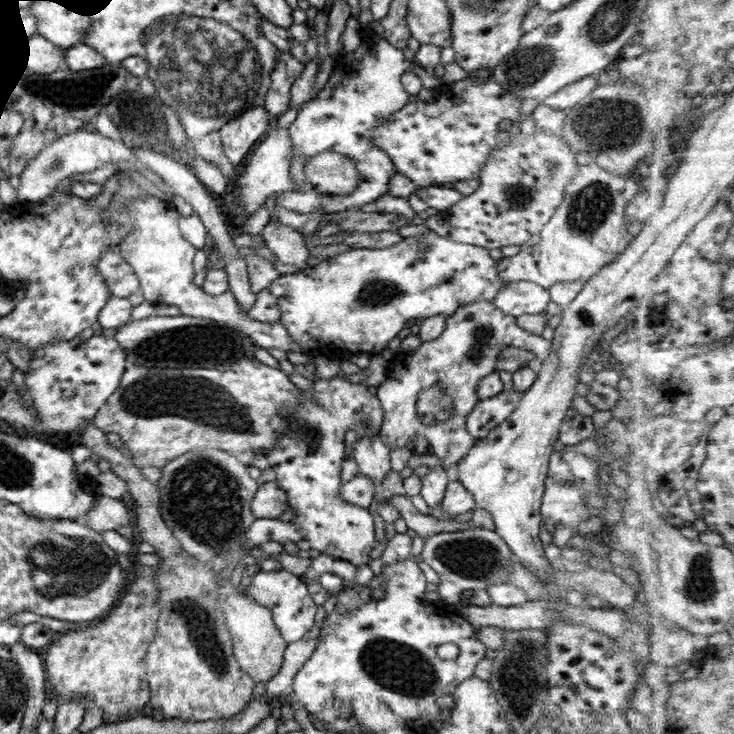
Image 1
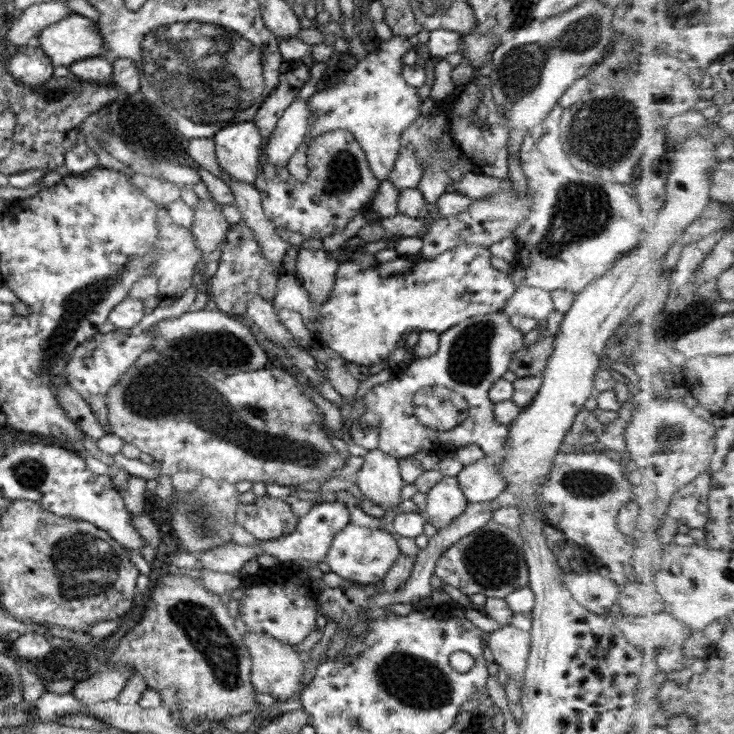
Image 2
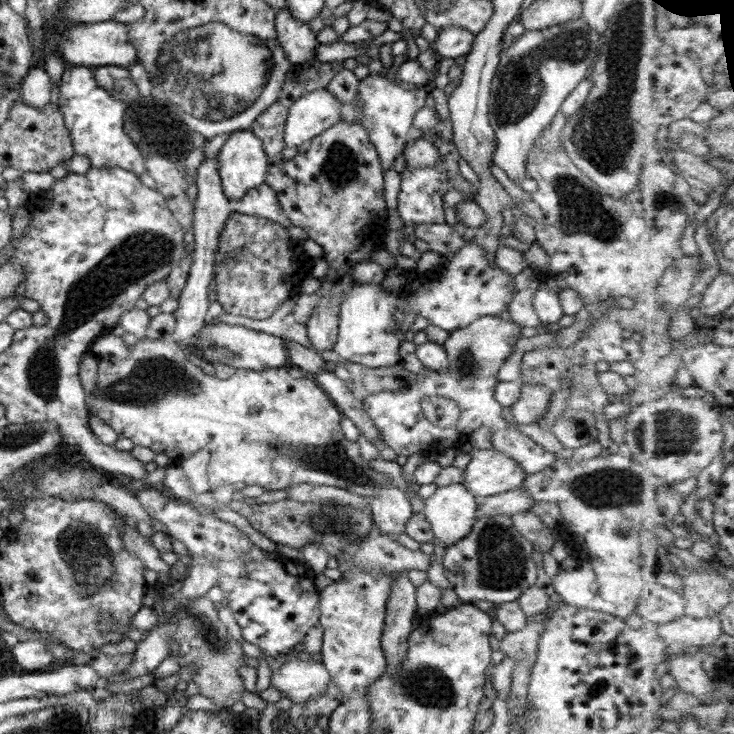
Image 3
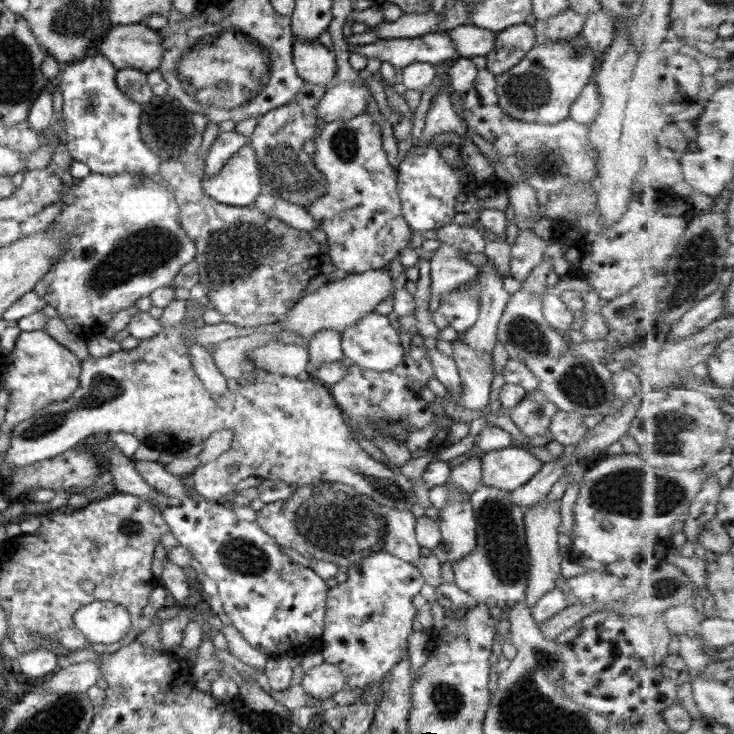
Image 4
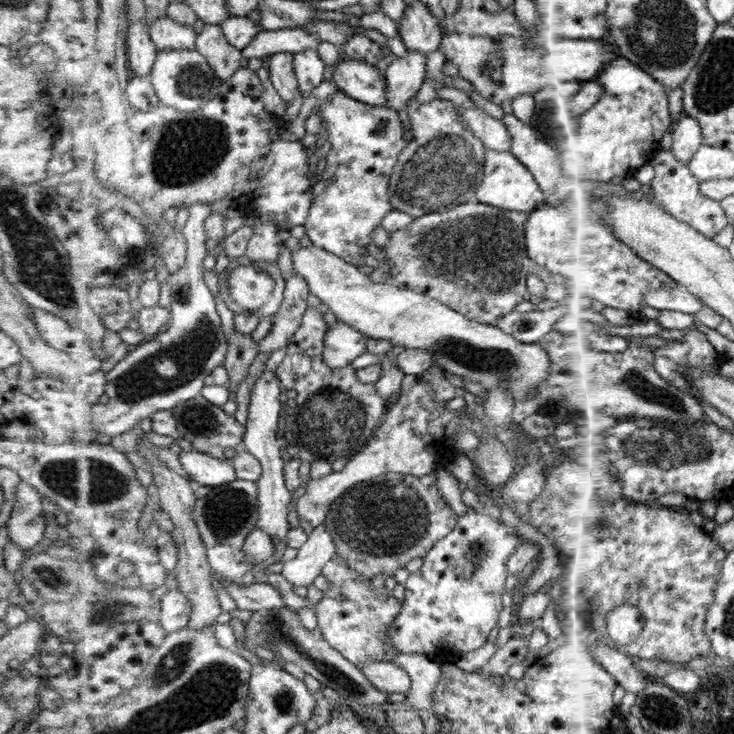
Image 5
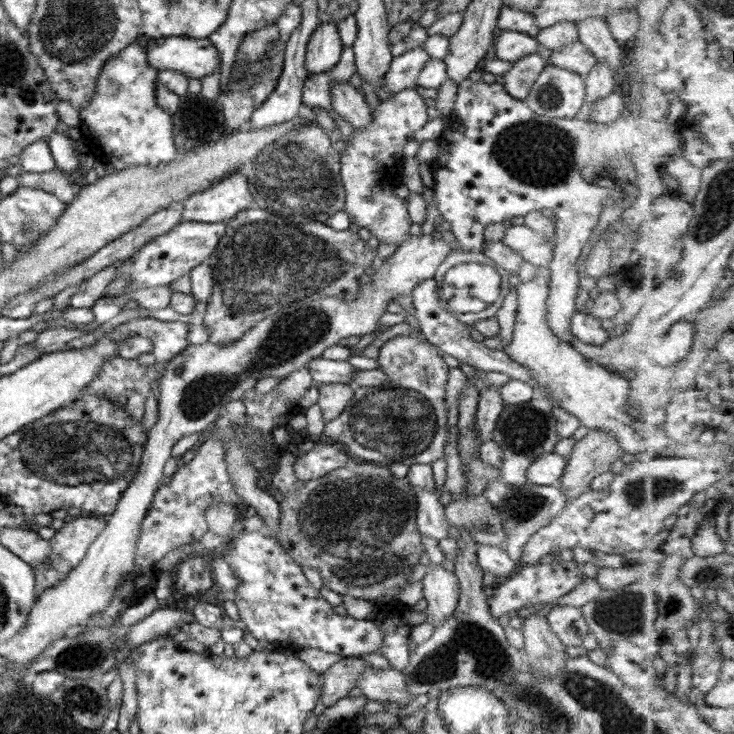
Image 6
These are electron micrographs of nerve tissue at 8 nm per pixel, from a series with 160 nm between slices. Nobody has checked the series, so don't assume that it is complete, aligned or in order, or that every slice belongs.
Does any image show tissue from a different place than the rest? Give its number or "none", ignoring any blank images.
none

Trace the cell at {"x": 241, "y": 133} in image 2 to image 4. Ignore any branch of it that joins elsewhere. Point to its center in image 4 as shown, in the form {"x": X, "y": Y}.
{"x": 238, "y": 184}

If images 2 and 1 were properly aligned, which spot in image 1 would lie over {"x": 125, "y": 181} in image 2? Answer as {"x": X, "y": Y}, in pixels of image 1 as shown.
{"x": 132, "y": 183}

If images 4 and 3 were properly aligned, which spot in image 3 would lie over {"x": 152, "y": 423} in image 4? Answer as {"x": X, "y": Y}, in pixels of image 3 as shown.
{"x": 152, "y": 423}

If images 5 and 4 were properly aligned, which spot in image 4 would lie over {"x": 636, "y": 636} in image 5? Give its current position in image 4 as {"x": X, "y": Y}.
{"x": 92, "y": 630}

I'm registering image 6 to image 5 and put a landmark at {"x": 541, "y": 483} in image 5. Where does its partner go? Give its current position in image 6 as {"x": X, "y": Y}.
{"x": 183, "y": 497}

